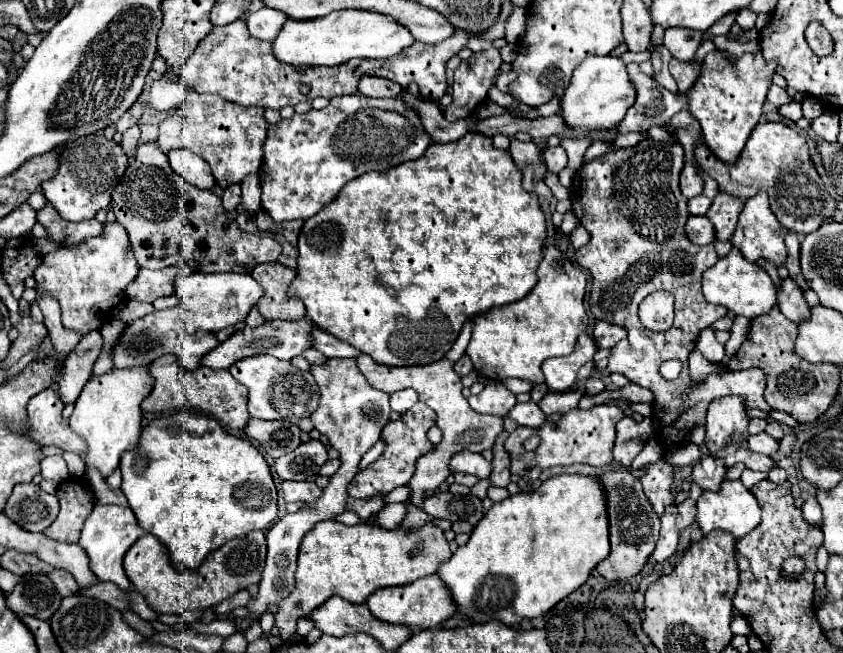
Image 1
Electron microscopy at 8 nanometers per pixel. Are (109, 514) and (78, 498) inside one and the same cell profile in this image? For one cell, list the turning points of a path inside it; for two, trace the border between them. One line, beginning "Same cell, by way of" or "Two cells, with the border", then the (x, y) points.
Two cells, with the border (78, 544), (84, 523), (86, 522), (86, 519), (90, 516), (90, 513), (92, 512), (92, 509), (94, 508), (95, 504)

